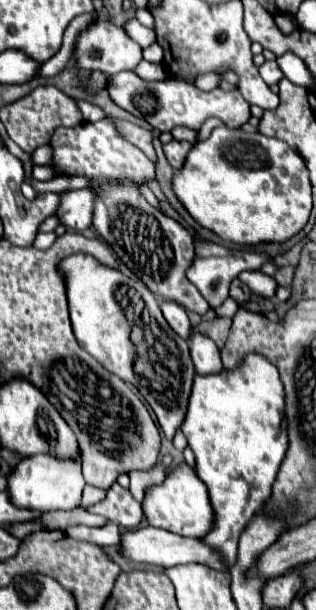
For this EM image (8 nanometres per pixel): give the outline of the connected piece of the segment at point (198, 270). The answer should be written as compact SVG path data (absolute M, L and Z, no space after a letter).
M195 241L195 261L187 271L187 277L201 291L201 295L209 301L209 305L215 309L229 297L227 291L229 291L231 279L235 279L245 269L261 269L269 261L271 261L271 257L267 253L237 251L237 249L227 249L227 247L215 245L215 243L197 243Z

